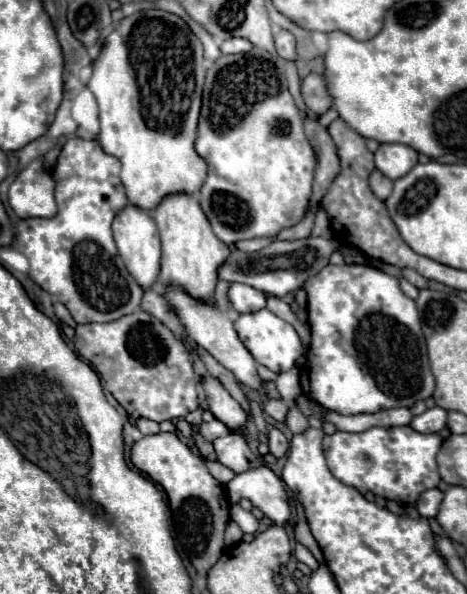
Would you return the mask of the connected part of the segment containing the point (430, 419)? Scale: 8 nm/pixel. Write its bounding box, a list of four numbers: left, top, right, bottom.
[409,407,447,433]

